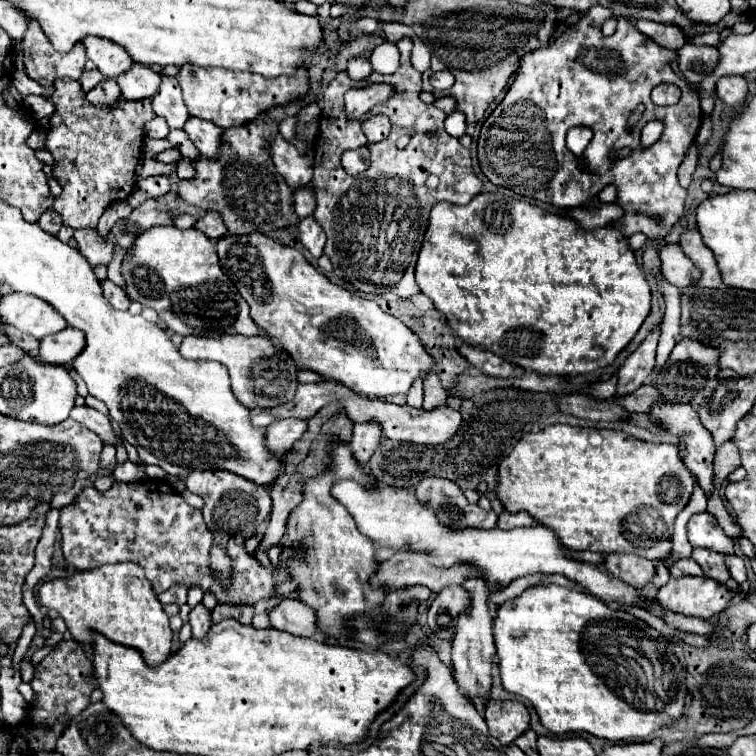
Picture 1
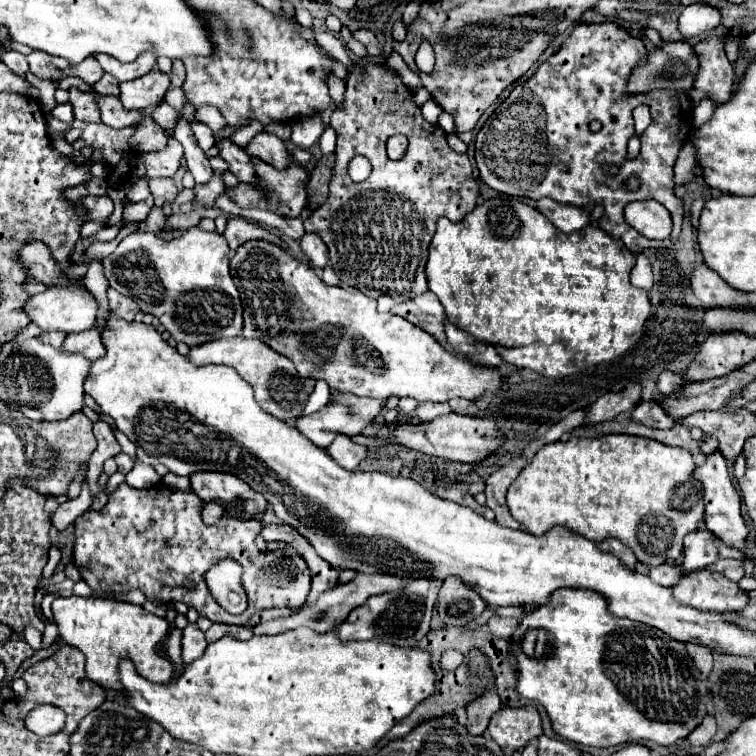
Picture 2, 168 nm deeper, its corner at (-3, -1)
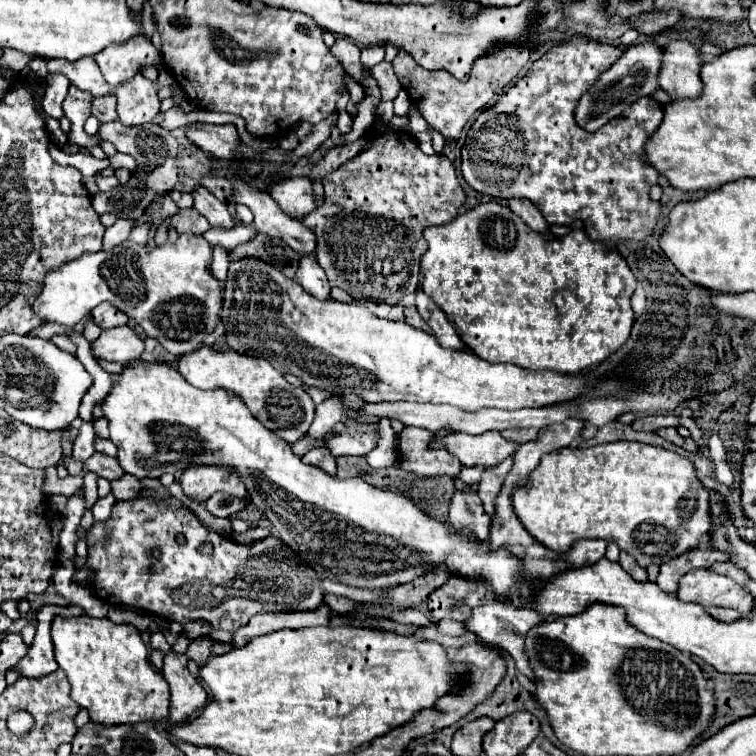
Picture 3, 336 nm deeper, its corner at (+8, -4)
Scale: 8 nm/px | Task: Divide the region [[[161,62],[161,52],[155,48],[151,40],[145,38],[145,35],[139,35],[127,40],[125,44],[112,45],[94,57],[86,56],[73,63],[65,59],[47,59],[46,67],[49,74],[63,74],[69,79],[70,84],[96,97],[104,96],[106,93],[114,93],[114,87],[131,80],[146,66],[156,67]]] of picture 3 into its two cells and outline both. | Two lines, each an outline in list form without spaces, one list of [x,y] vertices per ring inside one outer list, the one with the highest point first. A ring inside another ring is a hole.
[[[139,35],[122,45],[112,45],[94,56],[95,62],[106,83],[114,88],[131,80],[146,66],[157,66],[162,55],[151,40]]]
[[[86,56],[73,63],[65,59],[47,59],[46,67],[49,74],[63,74],[70,84],[89,92],[93,97],[114,93],[114,89],[101,75],[94,57]]]

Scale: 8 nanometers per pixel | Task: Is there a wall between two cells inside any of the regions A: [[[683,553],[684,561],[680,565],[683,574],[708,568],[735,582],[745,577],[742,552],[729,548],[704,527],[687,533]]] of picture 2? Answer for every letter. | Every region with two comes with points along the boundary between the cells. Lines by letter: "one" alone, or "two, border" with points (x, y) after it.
A: two, border (742, 560), (729, 557), (719, 558), (707, 567)

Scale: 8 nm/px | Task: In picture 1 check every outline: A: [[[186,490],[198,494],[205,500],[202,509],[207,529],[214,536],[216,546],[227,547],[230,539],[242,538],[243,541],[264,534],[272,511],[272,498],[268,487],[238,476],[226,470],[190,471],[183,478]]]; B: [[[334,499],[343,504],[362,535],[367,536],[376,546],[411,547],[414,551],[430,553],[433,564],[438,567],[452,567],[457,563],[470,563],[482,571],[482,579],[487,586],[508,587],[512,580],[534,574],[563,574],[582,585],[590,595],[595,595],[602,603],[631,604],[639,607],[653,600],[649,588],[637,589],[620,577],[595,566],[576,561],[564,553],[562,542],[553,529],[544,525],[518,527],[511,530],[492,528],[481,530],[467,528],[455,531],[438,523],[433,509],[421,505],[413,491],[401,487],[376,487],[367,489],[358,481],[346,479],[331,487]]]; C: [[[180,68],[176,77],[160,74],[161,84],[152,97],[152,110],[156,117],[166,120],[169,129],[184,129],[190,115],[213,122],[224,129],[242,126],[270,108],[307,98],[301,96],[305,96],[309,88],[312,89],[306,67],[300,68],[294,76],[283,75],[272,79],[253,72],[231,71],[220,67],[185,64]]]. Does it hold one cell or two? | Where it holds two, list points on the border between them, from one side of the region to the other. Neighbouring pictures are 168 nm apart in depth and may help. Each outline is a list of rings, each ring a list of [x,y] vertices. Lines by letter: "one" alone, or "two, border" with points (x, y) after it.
A: one
B: one
C: two, border (176, 77), (175, 79), (180, 85), (183, 101), (190, 114)

